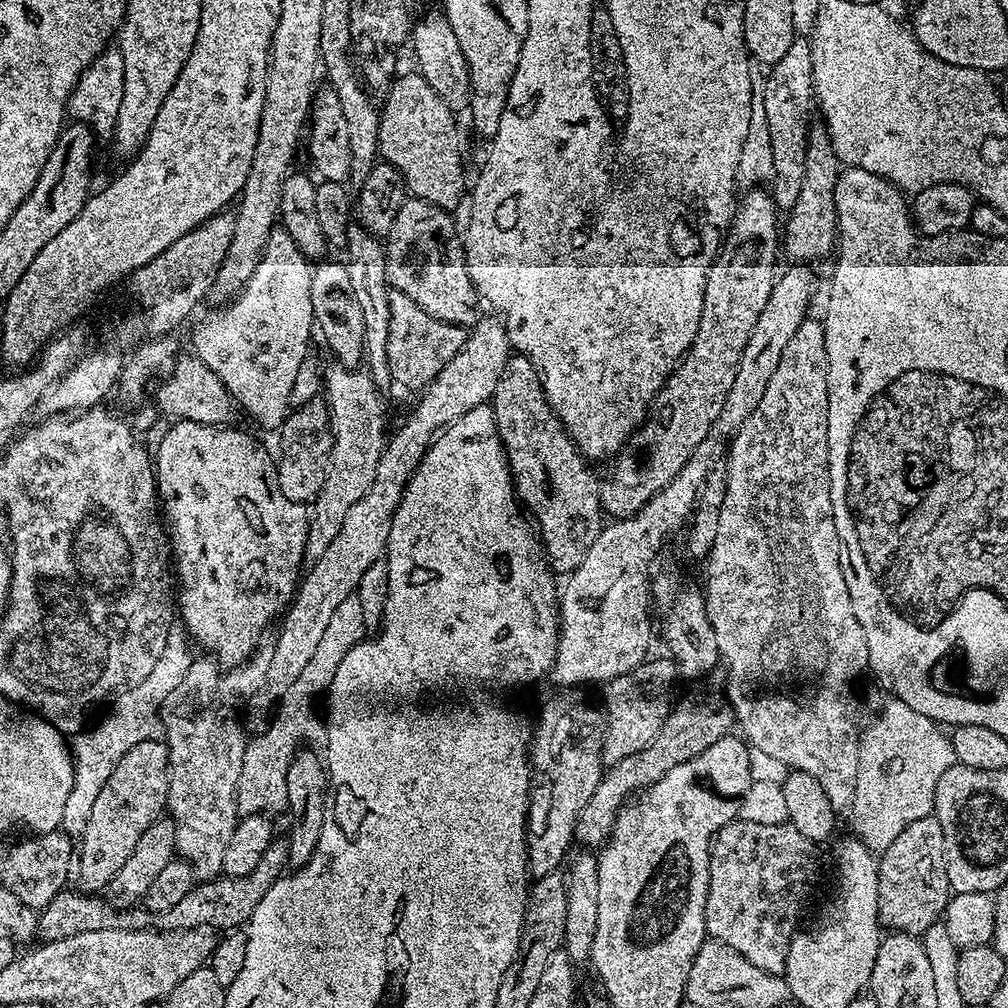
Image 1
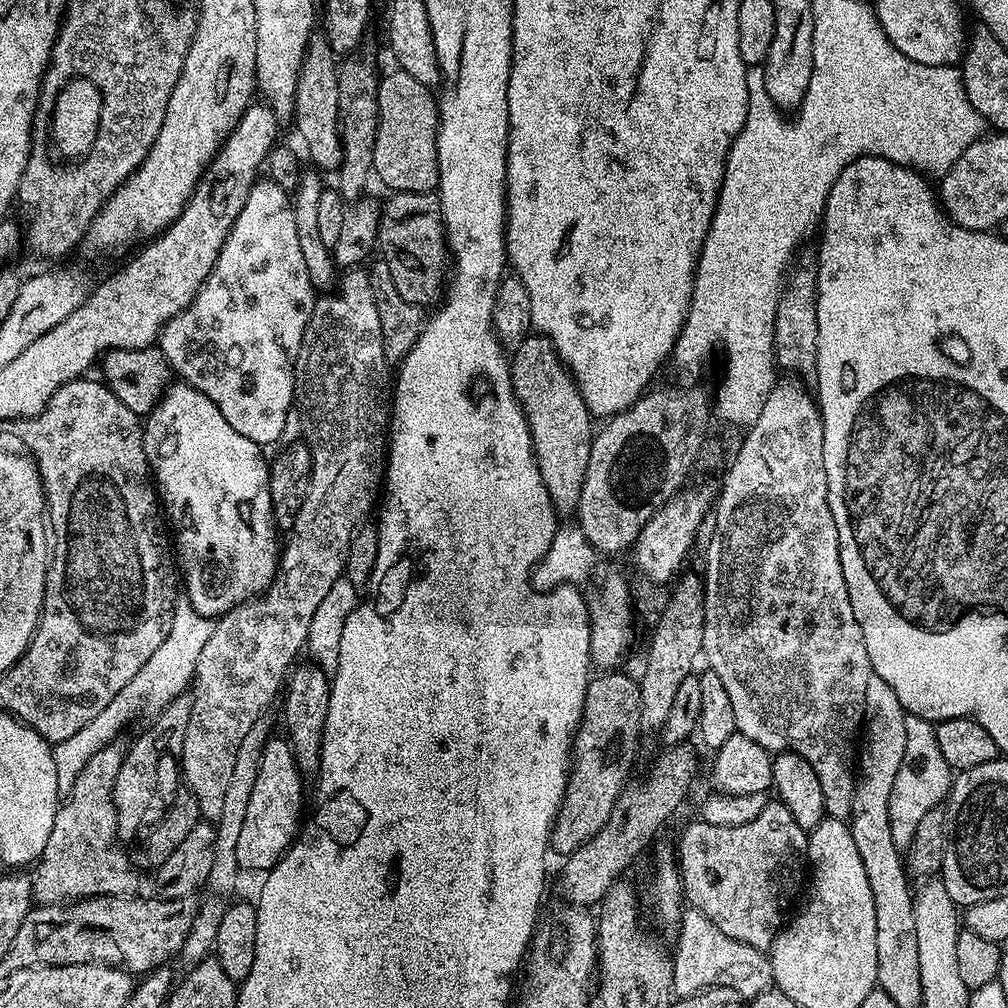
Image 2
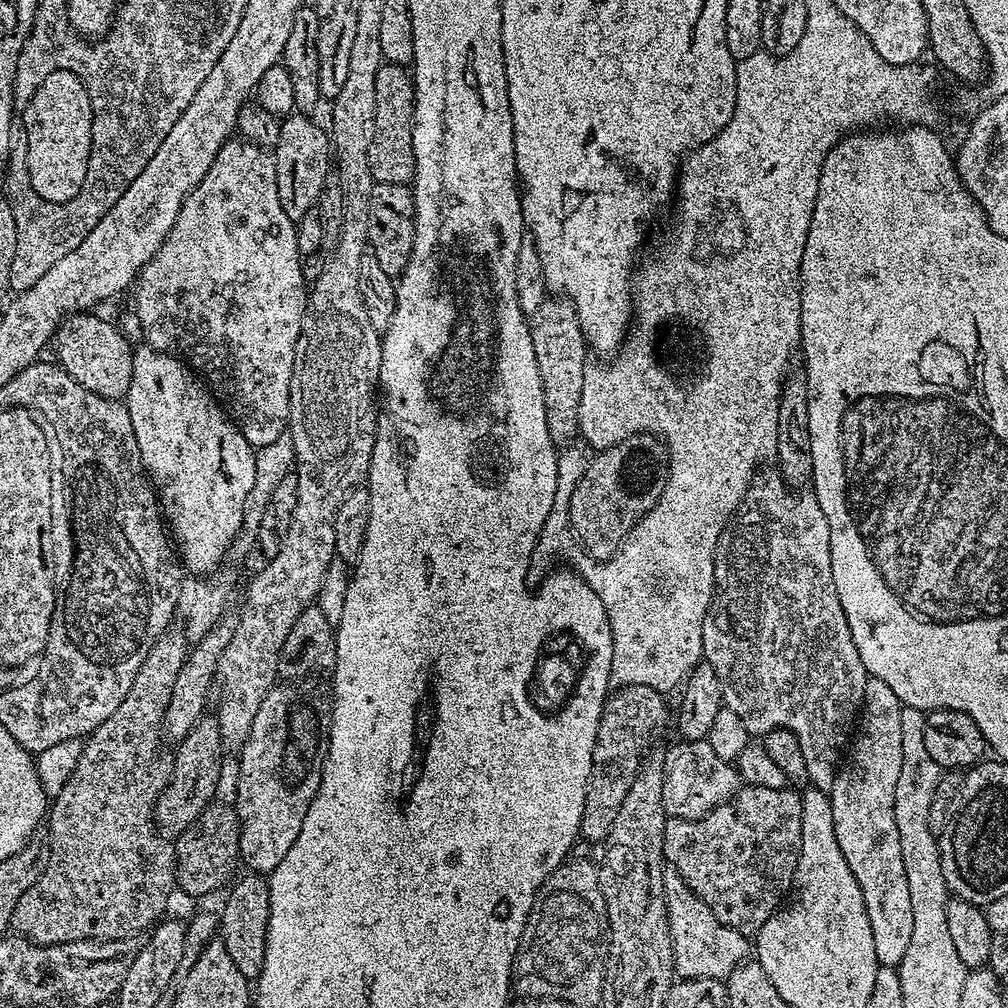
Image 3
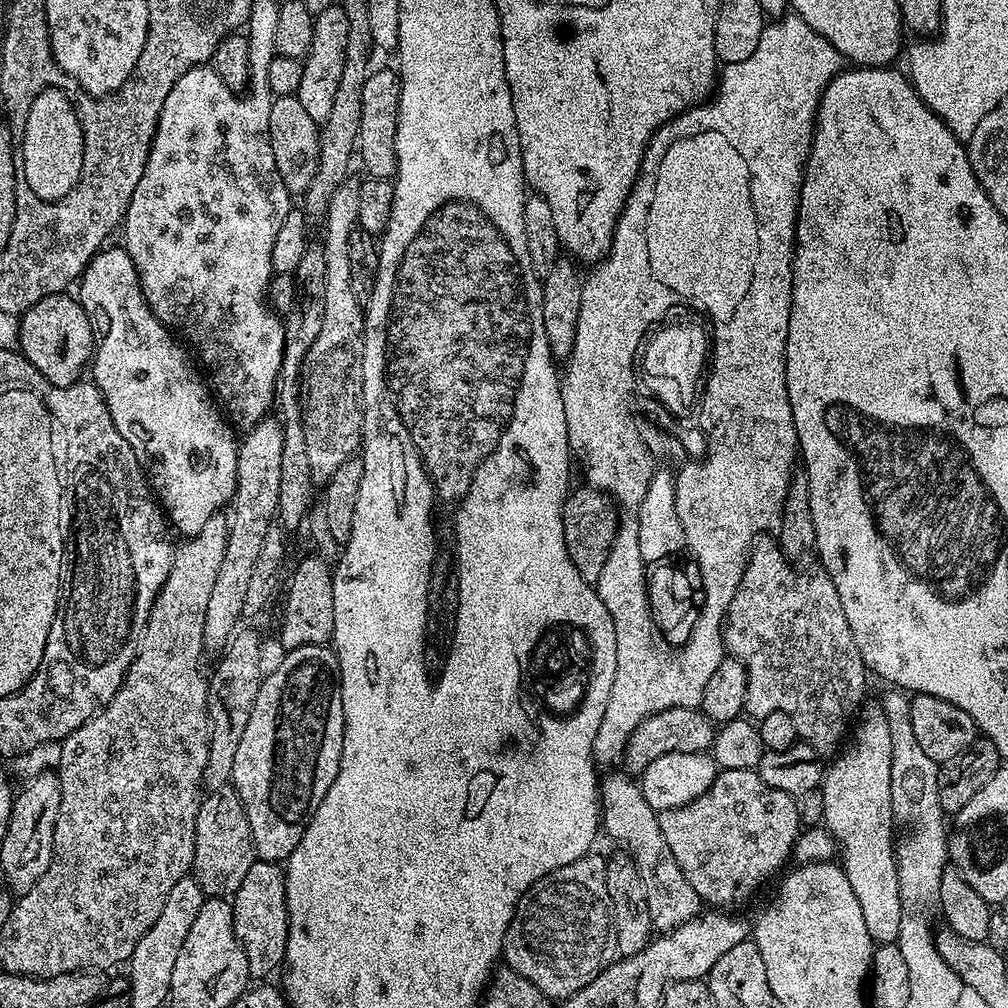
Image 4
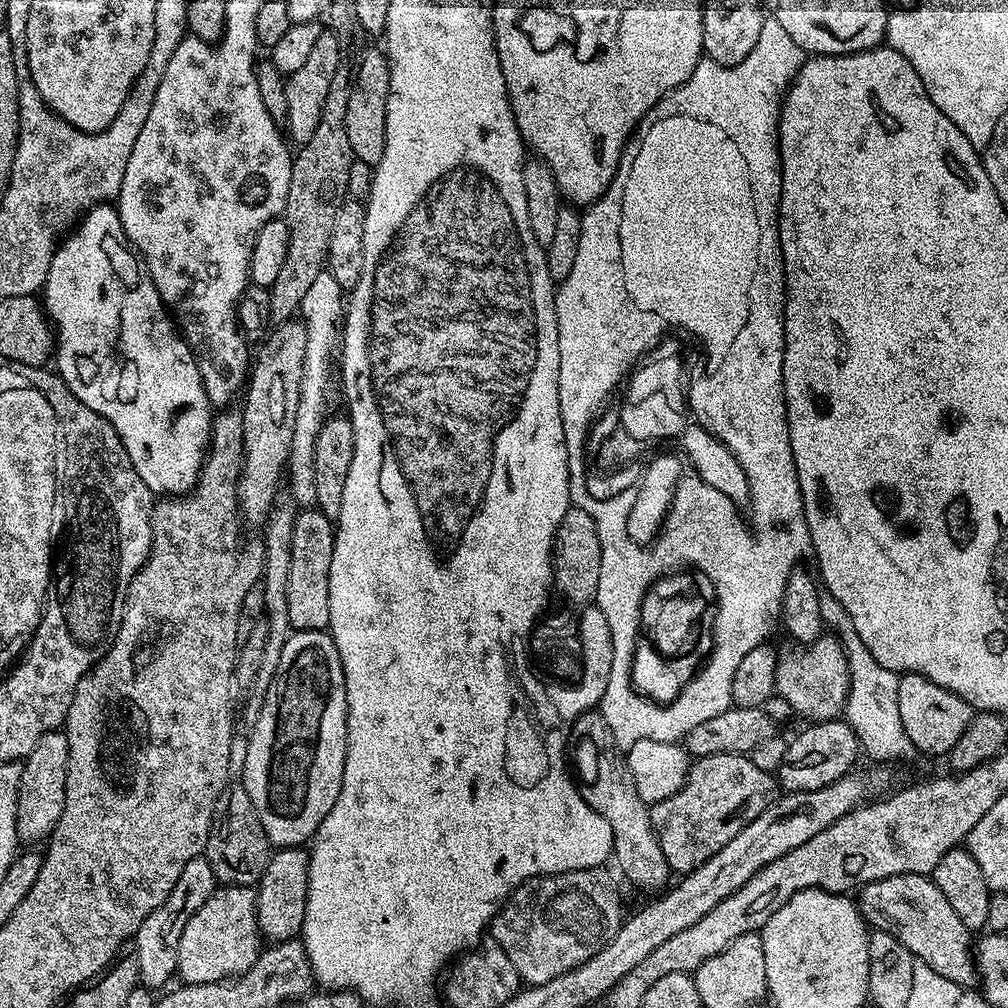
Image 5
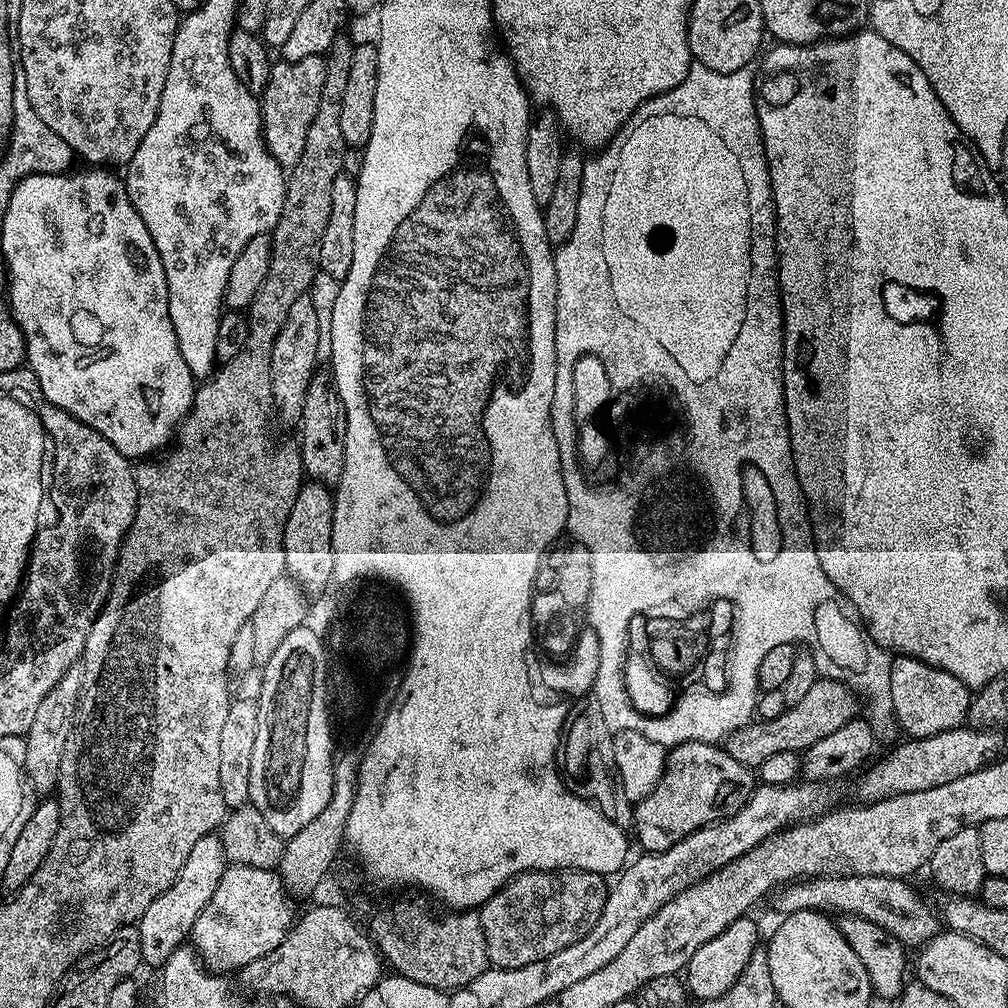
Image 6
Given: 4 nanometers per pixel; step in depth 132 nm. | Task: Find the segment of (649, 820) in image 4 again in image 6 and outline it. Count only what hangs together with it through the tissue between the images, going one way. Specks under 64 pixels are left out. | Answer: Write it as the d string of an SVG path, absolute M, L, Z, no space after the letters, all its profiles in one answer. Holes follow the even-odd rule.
M581 696L564 718L562 739L558 749L562 757L562 779L567 788L576 796L582 796L595 803L606 818L610 818L620 828L632 828L633 801L626 798L620 785L620 775L614 762L613 729L606 726L602 710L596 697Z

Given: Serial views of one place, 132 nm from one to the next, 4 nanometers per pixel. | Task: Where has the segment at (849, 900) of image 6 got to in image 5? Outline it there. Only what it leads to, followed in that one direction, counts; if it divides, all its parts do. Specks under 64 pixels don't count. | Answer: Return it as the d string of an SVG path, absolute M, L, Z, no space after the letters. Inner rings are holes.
M894 874L890 878L882 878L863 885L858 892L858 907L861 916L873 929L892 932L894 938L898 938L898 942L902 942L902 946L910 950L913 958L930 966L930 970L935 970L937 974L942 974L942 978L950 978L950 982L961 986L972 986L977 983L978 969L974 955L973 933L962 922L962 918L958 918L958 913L951 908L950 902L946 902L942 890L938 890L936 883L928 876Z

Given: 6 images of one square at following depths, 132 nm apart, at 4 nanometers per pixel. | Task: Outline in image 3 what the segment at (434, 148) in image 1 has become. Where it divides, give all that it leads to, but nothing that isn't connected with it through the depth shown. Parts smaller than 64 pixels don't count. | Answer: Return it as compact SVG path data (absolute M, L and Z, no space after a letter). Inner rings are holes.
M384 62L375 81L377 113L374 119L374 138L370 142L368 161L370 174L377 184L407 184L416 179L416 159L412 141L412 119L416 105L416 86L411 71L403 64Z

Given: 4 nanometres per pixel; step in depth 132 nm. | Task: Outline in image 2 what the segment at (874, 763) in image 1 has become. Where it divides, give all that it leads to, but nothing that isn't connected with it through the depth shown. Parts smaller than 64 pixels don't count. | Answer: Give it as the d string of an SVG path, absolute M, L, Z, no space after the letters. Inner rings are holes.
M906 715L906 754L902 758L902 766L898 766L894 790L890 790L890 835L896 848L908 849L922 817L945 803L953 779L953 769L949 768L946 758L942 758L942 750L938 750L933 721Z

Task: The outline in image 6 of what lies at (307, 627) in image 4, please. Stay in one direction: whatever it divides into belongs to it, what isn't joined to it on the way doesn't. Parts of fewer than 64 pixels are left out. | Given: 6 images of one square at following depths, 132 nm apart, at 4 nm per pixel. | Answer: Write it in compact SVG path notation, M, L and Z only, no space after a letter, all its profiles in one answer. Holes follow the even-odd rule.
M305 482L300 485L298 498L294 498L294 506L290 506L290 518L286 518L286 530L284 531L284 553L286 562L284 567L287 575L291 576L301 590L306 594L312 592L324 592L328 583L333 583L334 577L334 550L332 549L332 506L334 492L329 485L315 482Z

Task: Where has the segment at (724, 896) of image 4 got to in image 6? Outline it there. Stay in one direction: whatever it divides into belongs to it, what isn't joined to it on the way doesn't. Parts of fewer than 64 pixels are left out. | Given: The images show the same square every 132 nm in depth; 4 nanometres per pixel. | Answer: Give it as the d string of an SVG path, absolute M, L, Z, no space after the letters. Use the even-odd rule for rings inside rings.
M682 742L678 746L667 749L664 762L664 773L654 786L654 790L646 798L635 801L632 814L632 828L636 832L636 840L641 844L645 853L665 852L684 836L689 836L699 828L708 824L717 824L744 808L745 802L750 798L754 787L753 769L742 766L730 754L725 752L720 744L707 744L706 742Z

